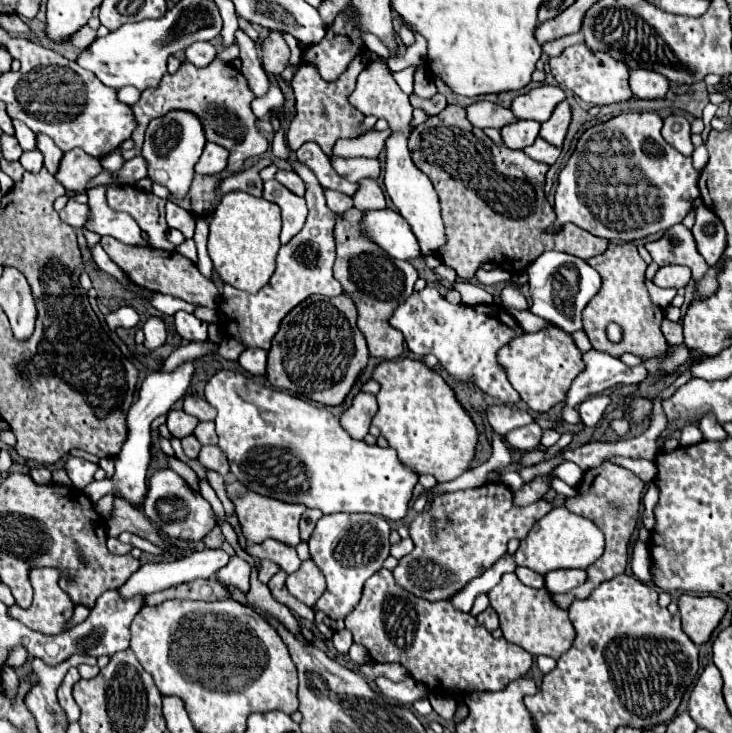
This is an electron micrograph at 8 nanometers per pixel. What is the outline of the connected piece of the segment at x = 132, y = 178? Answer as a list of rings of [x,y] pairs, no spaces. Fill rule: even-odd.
[[[134,156],[132,160],[126,162],[126,166],[122,166],[122,170],[120,170],[118,176],[122,176],[122,182],[124,182],[124,184],[130,184],[130,186],[132,186],[136,180],[144,178],[146,172],[148,172],[146,160],[144,160],[142,156]]]

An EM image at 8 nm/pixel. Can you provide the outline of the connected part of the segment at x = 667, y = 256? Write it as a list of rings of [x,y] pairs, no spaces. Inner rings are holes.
[[[684,224],[670,226],[664,236],[656,242],[648,242],[646,250],[658,266],[664,264],[684,264],[692,270],[692,280],[700,282],[710,266],[704,262],[702,254],[696,248],[692,232]]]

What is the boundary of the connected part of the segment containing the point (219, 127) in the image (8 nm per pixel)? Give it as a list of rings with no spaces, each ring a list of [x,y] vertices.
[[[184,60],[176,74],[166,74],[158,88],[144,90],[140,96],[140,102],[136,102],[132,106],[132,112],[138,120],[138,130],[132,134],[134,148],[138,152],[142,150],[146,126],[152,118],[164,116],[168,110],[176,110],[176,108],[192,110],[204,122],[208,140],[212,140],[220,146],[226,146],[230,150],[226,172],[240,174],[244,170],[246,158],[258,156],[258,154],[266,152],[266,148],[268,148],[268,140],[254,126],[256,116],[250,108],[252,100],[254,100],[254,94],[248,90],[246,78],[230,64],[214,60],[206,68],[196,68],[196,66],[190,66],[188,60]]]

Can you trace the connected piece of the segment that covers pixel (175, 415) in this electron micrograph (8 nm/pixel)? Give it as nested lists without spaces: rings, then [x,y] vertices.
[[[170,410],[168,412],[168,420],[166,420],[166,426],[170,430],[172,436],[176,438],[184,438],[184,436],[190,436],[196,428],[198,420],[192,418],[190,414],[184,414],[182,410]]]

